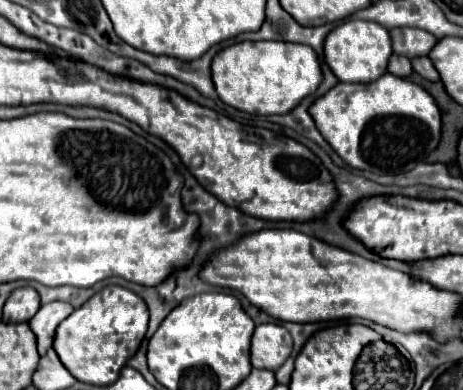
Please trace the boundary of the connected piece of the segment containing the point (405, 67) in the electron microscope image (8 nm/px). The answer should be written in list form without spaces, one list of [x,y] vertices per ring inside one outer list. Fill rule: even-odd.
[[[391,55],[391,57],[389,57],[387,71],[389,71],[391,75],[397,75],[397,77],[409,77],[409,75],[413,73],[411,61],[409,61],[407,57],[399,57],[399,55]]]

